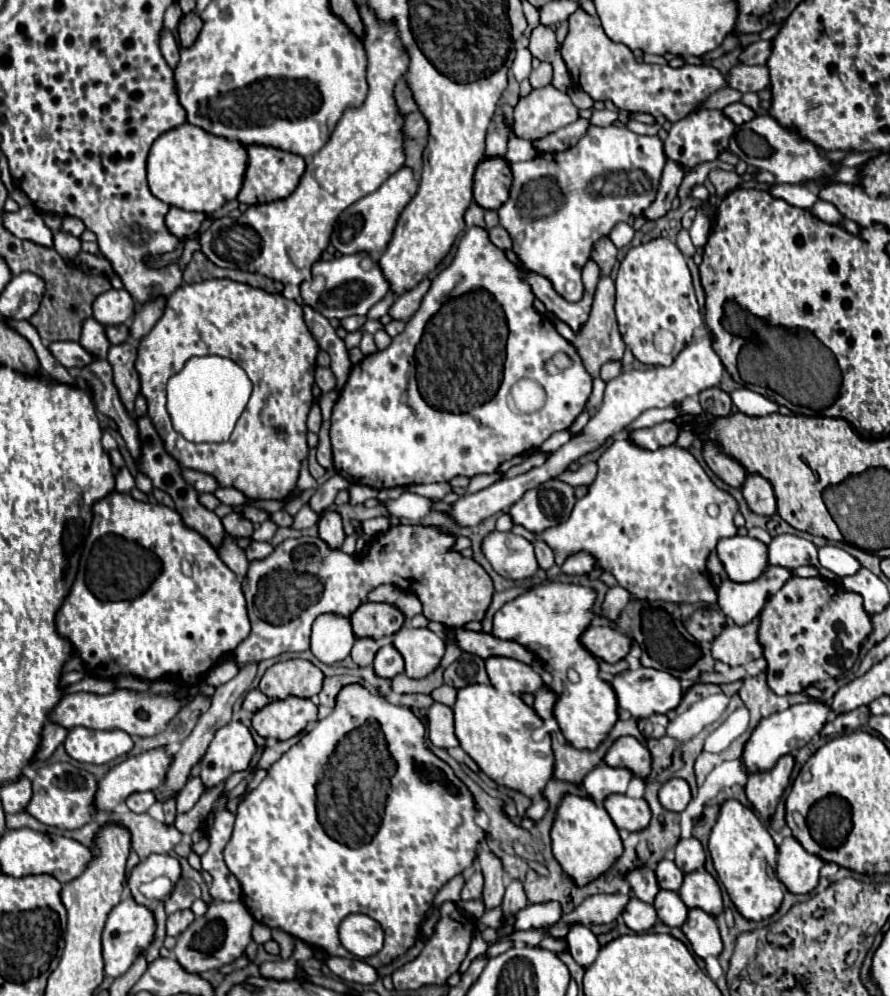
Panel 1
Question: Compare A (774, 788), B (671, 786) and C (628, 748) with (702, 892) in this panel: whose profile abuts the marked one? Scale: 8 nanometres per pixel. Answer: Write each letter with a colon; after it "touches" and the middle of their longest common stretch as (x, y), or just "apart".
A: apart
B: apart
C: apart

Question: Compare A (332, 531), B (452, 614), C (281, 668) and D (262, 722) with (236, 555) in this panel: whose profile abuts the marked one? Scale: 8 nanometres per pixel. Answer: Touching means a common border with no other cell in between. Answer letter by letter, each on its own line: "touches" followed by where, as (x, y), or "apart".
A: apart
B: touches (246, 571)
C: apart
D: apart

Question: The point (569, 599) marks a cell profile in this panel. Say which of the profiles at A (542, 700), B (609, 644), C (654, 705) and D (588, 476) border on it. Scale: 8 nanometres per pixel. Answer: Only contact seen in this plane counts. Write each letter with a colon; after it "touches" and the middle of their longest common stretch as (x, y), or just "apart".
A: touches (556, 699)
B: touches (584, 647)
C: touches (615, 694)
D: apart

